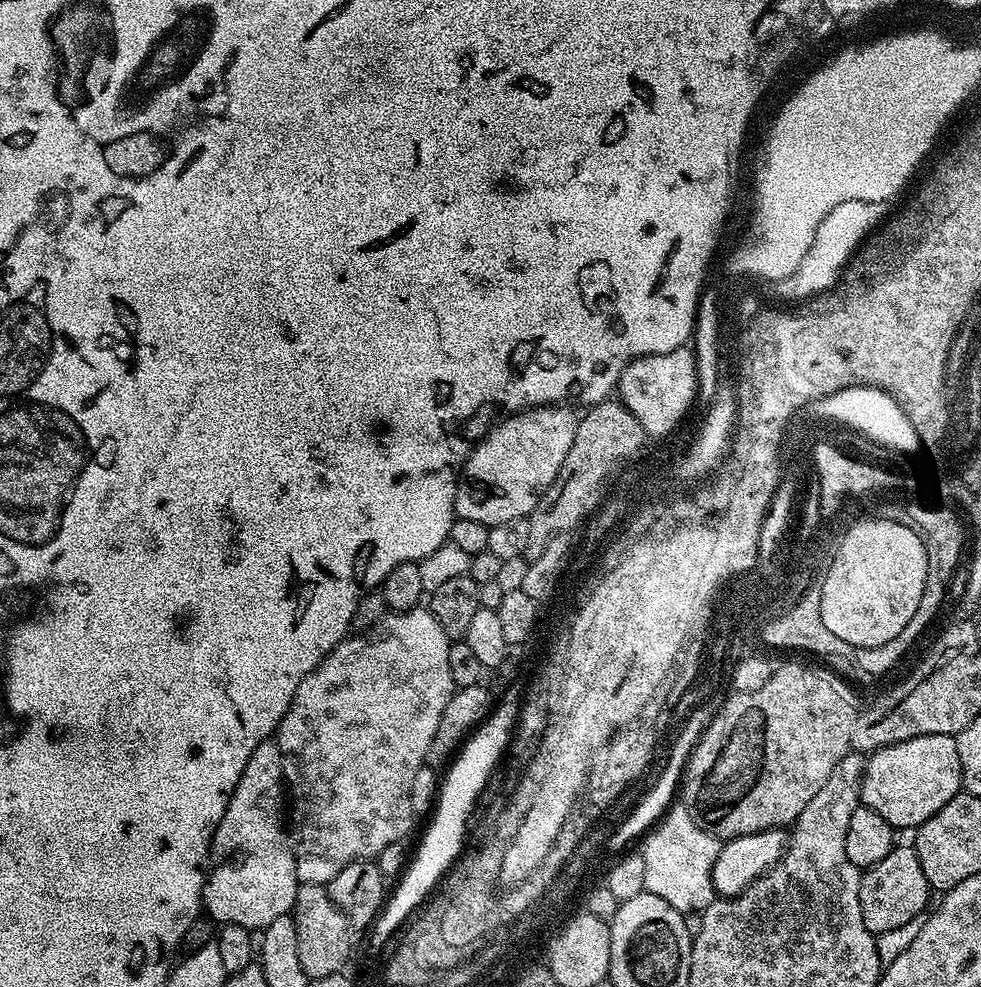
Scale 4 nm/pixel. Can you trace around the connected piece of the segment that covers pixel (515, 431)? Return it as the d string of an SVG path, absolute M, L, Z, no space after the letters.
M568 406L526 408L523 412L505 415L505 420L497 419L489 427L483 437L476 441L463 466L463 479L456 489L457 517L470 518L491 526L498 522L525 519L535 510L541 496L551 489L548 487L556 484L558 470L562 470L562 462L566 462L570 446L574 446L574 434L580 425L577 413L564 407Z

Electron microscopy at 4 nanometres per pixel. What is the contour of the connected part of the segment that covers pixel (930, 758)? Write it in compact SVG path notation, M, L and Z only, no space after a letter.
M926 734L915 736L906 742L891 744L885 748L878 748L867 757L864 765L864 777L860 779L860 804L874 810L886 818L893 829L909 828L915 830L930 819L950 798L959 796L962 791L960 779L960 763L958 762L958 746L955 736L946 734Z

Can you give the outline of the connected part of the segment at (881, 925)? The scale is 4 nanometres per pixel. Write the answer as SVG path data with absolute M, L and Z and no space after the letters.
M893 846L890 854L882 858L873 868L863 869L860 877L860 901L862 902L862 922L866 922L866 930L879 934L886 930L898 930L898 926L906 926L906 922L917 919L920 911L928 904L930 889L926 882L926 874L922 874L922 862L918 862L915 847L900 848Z

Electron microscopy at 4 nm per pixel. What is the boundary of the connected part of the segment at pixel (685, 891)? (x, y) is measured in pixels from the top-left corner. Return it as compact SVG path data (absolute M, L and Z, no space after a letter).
M672 805L660 817L655 827L643 837L643 842L644 845L638 848L638 855L642 858L642 862L646 862L645 892L662 898L662 902L670 902L670 906L674 906L674 910L685 914L699 914L712 905L714 889L710 877L712 867L722 847L721 841L717 840L715 836L711 836L706 830L702 830L702 826L698 826L698 822L694 822L694 818L689 819L683 808Z

